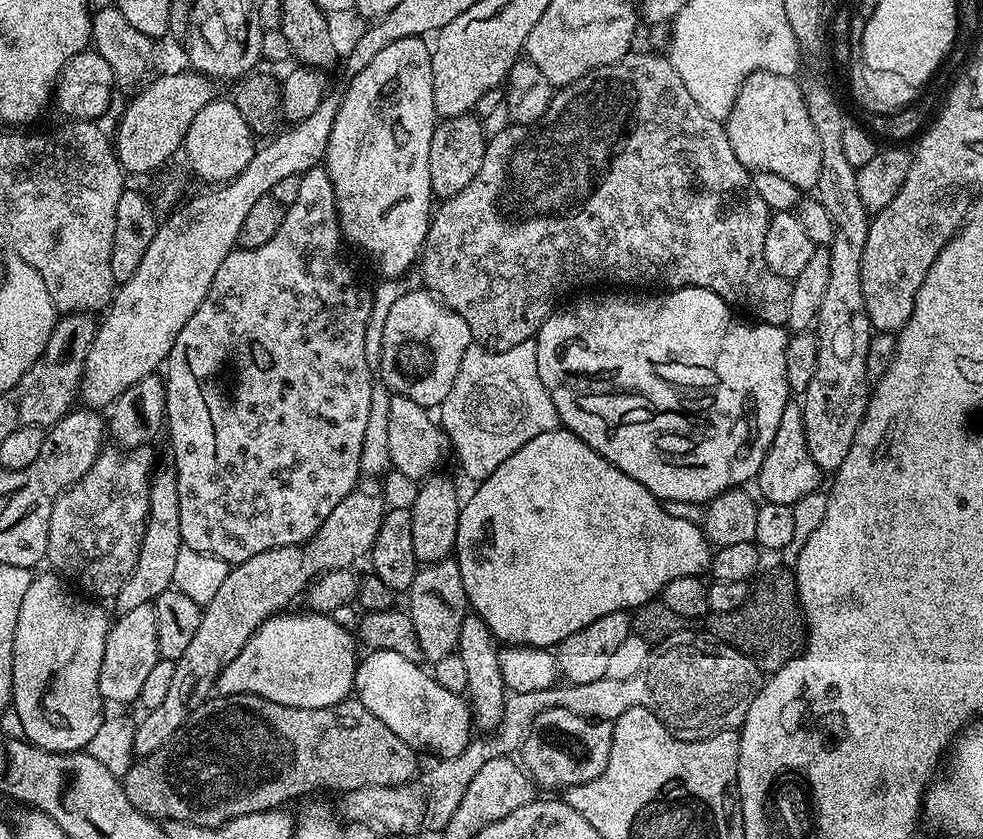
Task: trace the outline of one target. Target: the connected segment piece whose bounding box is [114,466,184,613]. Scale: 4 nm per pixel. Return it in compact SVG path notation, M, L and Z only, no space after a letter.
M157 467L148 482L148 520L144 524L144 533L138 550L134 570L122 582L122 590L114 598L117 613L130 610L136 604L152 604L158 594L173 587L172 575L182 542L182 518L178 514L178 482L176 469Z

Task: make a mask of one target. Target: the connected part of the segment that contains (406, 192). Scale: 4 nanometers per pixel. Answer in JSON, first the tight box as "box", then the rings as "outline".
{"box":[323,36,438,276],"outline":[[[418,36],[398,38],[398,42],[390,42],[386,50],[378,50],[374,59],[366,70],[351,77],[352,85],[348,93],[343,93],[343,100],[337,117],[334,118],[333,128],[330,130],[328,148],[325,150],[323,167],[328,170],[328,177],[334,186],[336,195],[336,213],[340,219],[340,230],[345,241],[357,244],[368,256],[376,259],[376,268],[384,276],[400,276],[408,267],[417,263],[424,246],[424,239],[428,233],[428,225],[434,215],[434,197],[430,186],[430,138],[434,138],[434,130],[438,123],[436,107],[434,106],[434,86],[432,85],[432,49],[427,39]]]}

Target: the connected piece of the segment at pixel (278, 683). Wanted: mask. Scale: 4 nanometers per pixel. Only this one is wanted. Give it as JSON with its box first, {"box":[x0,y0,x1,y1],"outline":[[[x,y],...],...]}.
{"box":[217,611,358,708],"outline":[[[292,611],[272,616],[253,633],[217,678],[219,695],[249,692],[282,706],[299,708],[329,708],[349,699],[358,663],[353,633],[332,620],[331,615]]]}

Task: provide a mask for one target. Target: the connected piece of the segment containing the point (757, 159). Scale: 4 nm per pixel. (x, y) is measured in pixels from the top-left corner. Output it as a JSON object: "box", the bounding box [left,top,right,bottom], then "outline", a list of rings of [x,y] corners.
{"box":[726,72,822,190],"outline":[[[755,72],[742,82],[738,94],[734,98],[734,106],[730,110],[726,127],[730,146],[734,146],[734,154],[743,162],[744,167],[756,172],[778,174],[778,178],[786,178],[801,190],[815,189],[818,182],[818,170],[822,170],[822,146],[818,146],[818,134],[814,130],[814,122],[810,122],[810,114],[806,114],[803,87],[786,74],[773,72]]]}

